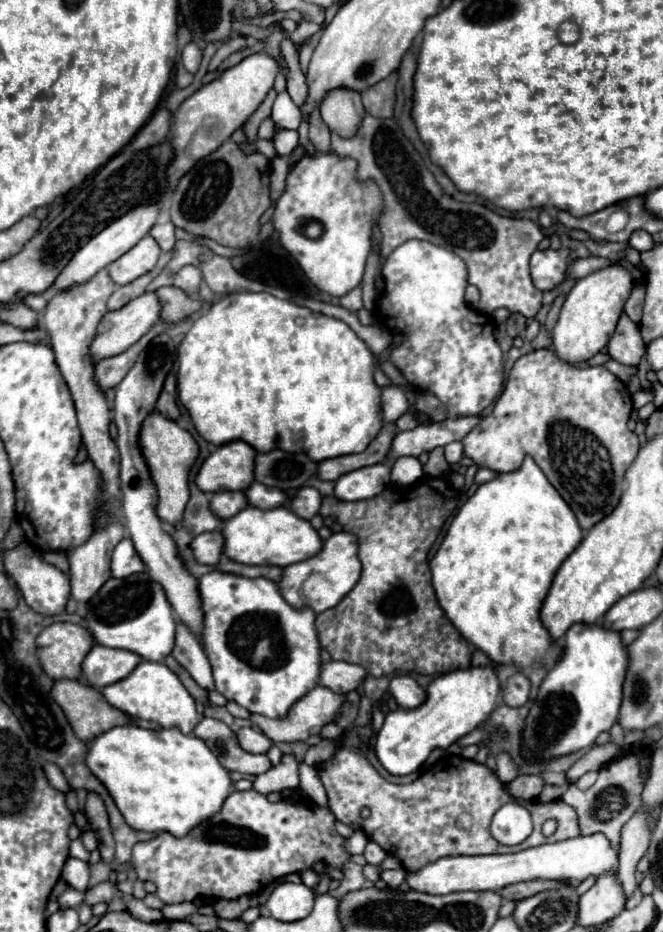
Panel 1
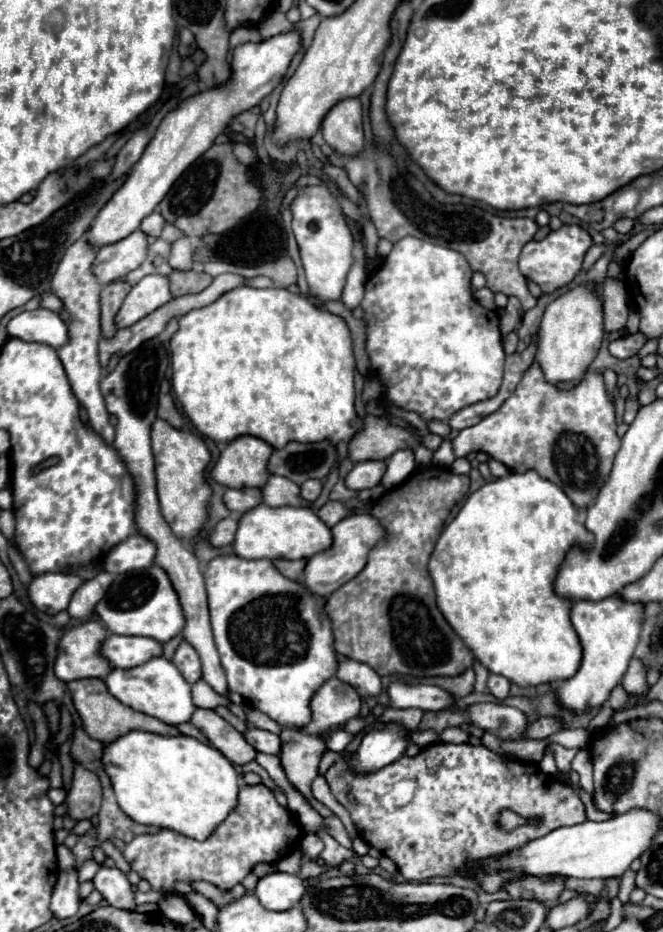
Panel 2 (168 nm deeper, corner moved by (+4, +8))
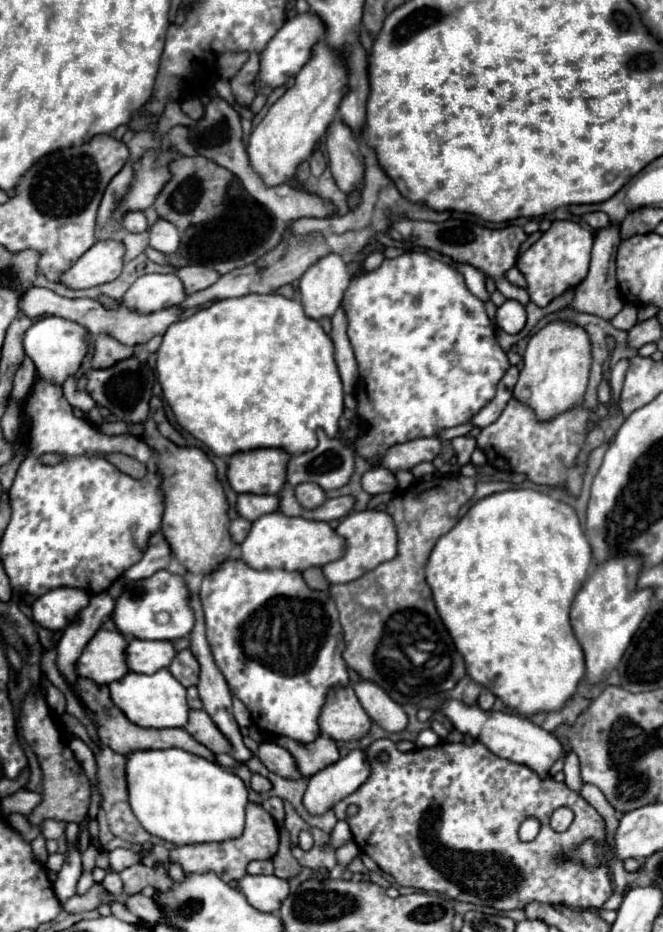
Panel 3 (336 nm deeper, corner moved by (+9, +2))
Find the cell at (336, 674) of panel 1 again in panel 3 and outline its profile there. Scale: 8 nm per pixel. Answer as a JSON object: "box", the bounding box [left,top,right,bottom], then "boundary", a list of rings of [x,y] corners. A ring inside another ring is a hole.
{"box":[353,683,407,733],"boundary":[[[353,683],[353,689],[367,711],[367,715],[387,733],[399,733],[407,727],[407,713],[401,705],[397,705],[379,685],[375,683]]]}

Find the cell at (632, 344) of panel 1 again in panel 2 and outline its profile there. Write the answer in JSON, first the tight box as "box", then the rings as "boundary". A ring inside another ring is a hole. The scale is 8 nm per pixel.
{"box":[602,279,628,333],"boundary":[[[604,279],[602,285],[602,299],[604,299],[604,329],[608,333],[622,331],[628,321],[628,307],[626,307],[626,289],[616,279]]]}

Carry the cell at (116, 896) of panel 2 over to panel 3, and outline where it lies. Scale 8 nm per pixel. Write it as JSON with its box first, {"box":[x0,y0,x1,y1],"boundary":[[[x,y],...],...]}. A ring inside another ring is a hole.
{"box":[101,873,123,895],"boundary":[[[107,873],[107,877],[103,879],[101,885],[103,885],[111,895],[121,895],[121,893],[123,893],[123,883],[121,883],[119,873]]]}

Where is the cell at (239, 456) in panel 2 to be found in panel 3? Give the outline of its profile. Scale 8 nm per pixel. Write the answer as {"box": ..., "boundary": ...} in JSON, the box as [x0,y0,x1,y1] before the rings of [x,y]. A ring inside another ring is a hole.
{"box":[227,449,291,495],"boundary":[[[253,449],[235,453],[229,461],[227,479],[237,493],[277,495],[287,483],[285,471],[291,455],[283,449]]]}

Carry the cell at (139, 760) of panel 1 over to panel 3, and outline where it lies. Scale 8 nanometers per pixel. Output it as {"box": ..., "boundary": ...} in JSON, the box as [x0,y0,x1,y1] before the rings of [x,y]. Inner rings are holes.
{"box":[127,749,249,845],"boundary":[[[183,749],[135,751],[127,759],[129,803],[139,823],[173,845],[197,845],[241,837],[249,793],[231,771]]]}

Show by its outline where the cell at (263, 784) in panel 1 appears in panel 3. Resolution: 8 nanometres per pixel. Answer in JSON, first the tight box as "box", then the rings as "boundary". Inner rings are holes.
{"box":[275,737,339,779],"boundary":[[[277,737],[275,741],[277,745],[285,747],[297,761],[297,767],[299,771],[309,779],[311,775],[315,775],[317,771],[325,769],[327,765],[339,761],[339,749],[337,749],[337,743],[331,739],[331,737],[317,737],[315,741],[311,743],[297,743],[293,739],[287,739],[287,737]]]}

